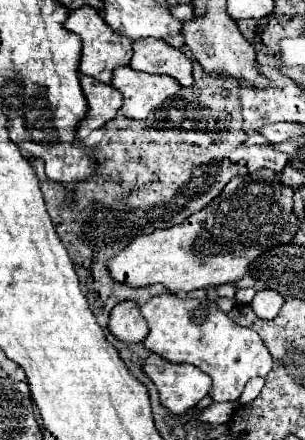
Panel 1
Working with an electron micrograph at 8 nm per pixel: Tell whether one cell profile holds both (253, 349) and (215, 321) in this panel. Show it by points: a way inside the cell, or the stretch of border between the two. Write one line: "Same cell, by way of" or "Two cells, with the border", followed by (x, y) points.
Same cell, by way of (253, 351), (241, 346), (221, 324)

